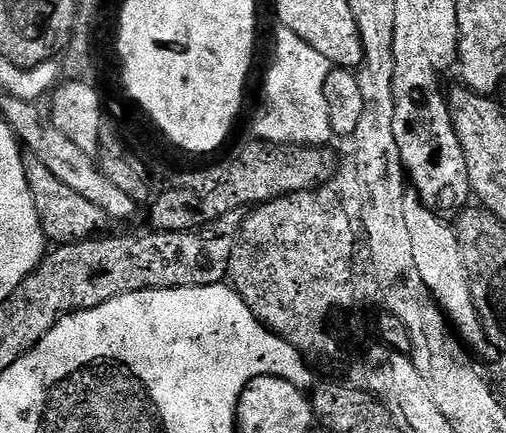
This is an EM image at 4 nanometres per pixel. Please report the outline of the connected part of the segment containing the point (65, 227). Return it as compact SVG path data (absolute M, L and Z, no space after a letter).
M27 156L24 161L26 167L26 178L28 187L32 191L32 199L36 203L36 215L42 224L42 234L46 236L47 242L55 246L71 245L77 241L89 241L95 235L102 235L111 228L112 222L96 203L88 203L88 199L76 195L72 187L60 183L44 163L40 163L35 157Z

